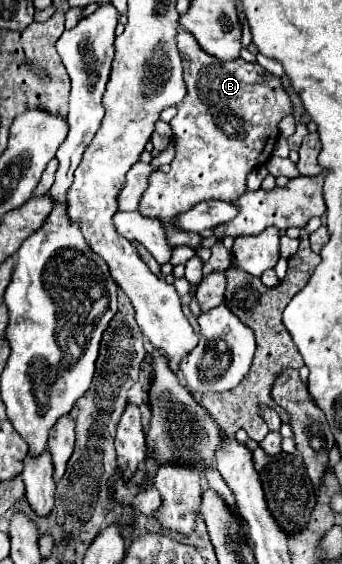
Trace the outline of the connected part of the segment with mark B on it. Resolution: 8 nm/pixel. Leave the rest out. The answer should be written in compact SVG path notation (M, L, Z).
M180 29L176 35L178 41L178 51L182 55L182 65L184 65L184 81L188 87L186 97L176 105L178 113L170 121L172 133L174 133L174 149L176 157L170 163L170 171L162 173L160 169L150 173L150 185L144 191L138 211L148 217L148 219L174 219L180 211L190 211L196 203L210 201L210 199L222 199L222 201L234 201L238 195L246 193L246 179L248 175L262 167L278 141L278 123L290 115L292 103L282 89L282 83L278 77L270 75L264 71L258 63L246 63L244 59L234 59L234 61L220 61L206 51L200 49L200 45L194 41L194 37Z

